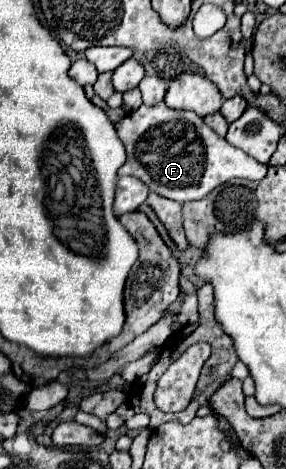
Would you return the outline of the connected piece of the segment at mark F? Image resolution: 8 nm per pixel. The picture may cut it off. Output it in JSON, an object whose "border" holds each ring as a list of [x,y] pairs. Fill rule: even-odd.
{"border":[[[165,102],[139,106],[135,112],[121,118],[115,128],[127,150],[127,162],[119,168],[119,176],[135,176],[143,180],[151,192],[181,204],[205,198],[213,188],[231,178],[261,180],[267,174],[265,164],[259,164],[255,158],[231,146],[225,138],[215,136],[201,116],[191,110],[167,108]],[[161,138],[167,144],[161,144]]]}

